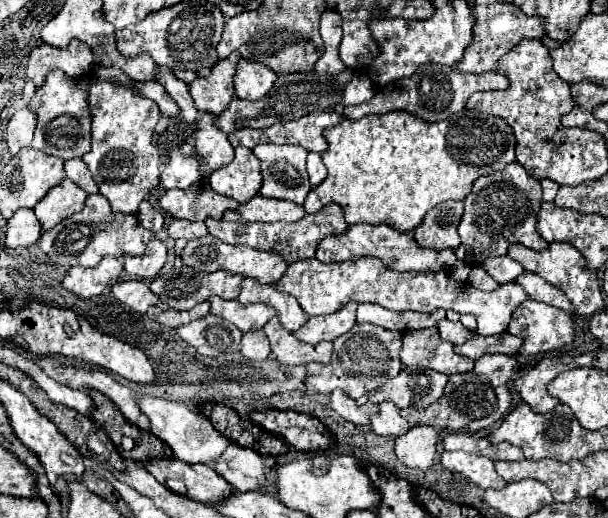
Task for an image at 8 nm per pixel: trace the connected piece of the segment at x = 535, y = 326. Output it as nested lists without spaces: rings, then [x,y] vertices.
[[[523,301],[523,305],[519,305],[519,309],[513,313],[507,331],[523,339],[523,345],[517,351],[517,355],[521,355],[521,357],[557,351],[563,345],[573,343],[573,337],[575,337],[573,317],[567,311],[557,309],[553,305],[547,305],[547,303],[537,303],[537,301]]]

